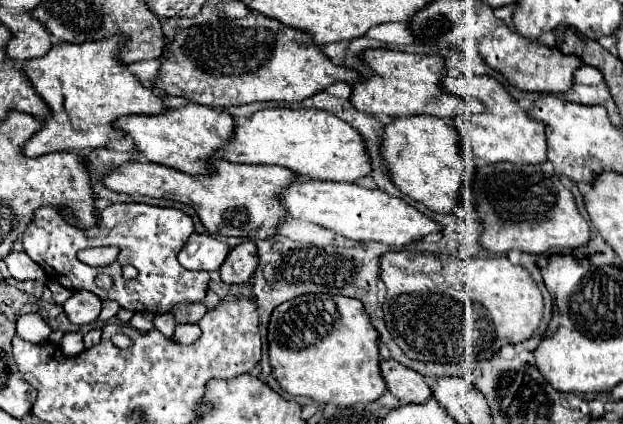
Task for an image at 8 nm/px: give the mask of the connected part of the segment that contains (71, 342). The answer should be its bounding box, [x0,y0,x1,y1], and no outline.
[60,333,84,357]

